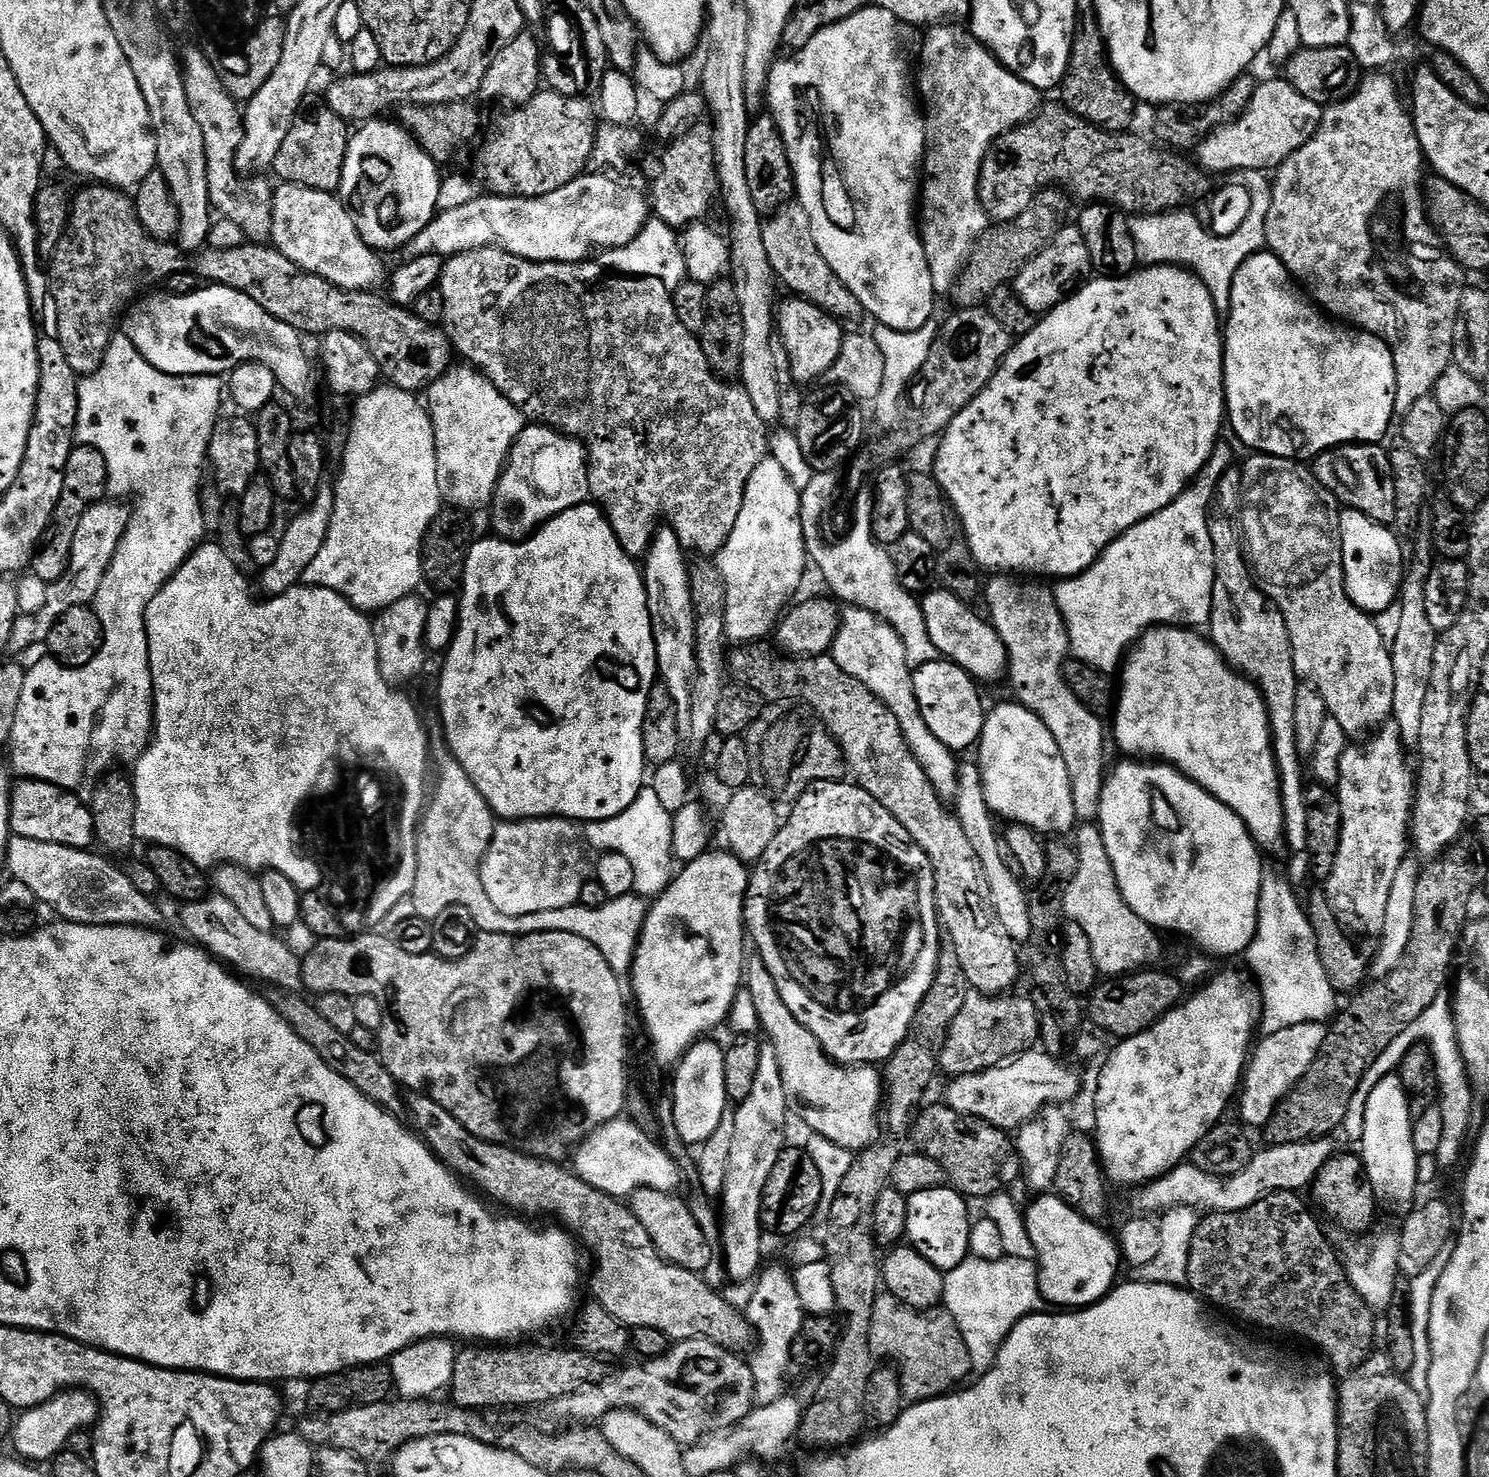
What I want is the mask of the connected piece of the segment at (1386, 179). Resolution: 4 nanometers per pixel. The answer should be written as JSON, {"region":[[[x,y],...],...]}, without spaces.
{"region":[[[1384,70],[1373,71],[1355,85],[1347,98],[1329,103],[1310,139],[1275,169],[1276,181],[1264,216],[1264,240],[1267,251],[1284,263],[1288,275],[1329,317],[1370,336],[1379,336],[1395,355],[1396,372],[1404,372],[1404,368],[1417,368],[1416,356],[1420,352],[1416,352],[1416,344],[1420,340],[1432,344],[1434,333],[1427,325],[1428,316],[1420,312],[1420,304],[1392,288],[1390,276],[1396,276],[1396,272],[1381,255],[1381,245],[1376,245],[1372,219],[1381,211],[1376,205],[1381,185],[1419,180],[1425,175],[1426,161],[1409,109],[1405,101],[1400,101],[1400,92],[1388,74]]]}

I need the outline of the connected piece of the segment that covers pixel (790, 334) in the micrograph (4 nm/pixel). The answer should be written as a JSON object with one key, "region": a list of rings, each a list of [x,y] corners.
{"region":[[[788,298],[784,305],[779,305],[775,313],[775,331],[778,340],[784,343],[784,352],[788,355],[788,368],[800,384],[808,384],[819,376],[827,377],[835,360],[839,358],[845,329],[840,329],[841,321],[829,315],[819,306],[805,298]]]}

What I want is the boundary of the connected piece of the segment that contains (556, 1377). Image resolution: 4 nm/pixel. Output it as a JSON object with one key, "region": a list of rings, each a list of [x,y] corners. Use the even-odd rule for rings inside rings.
{"region":[[[464,1346],[456,1353],[454,1378],[450,1389],[451,1403],[460,1408],[488,1410],[484,1408],[532,1408],[562,1398],[587,1384],[602,1382],[610,1374],[596,1356],[575,1352],[572,1348],[520,1348],[524,1346]]]}

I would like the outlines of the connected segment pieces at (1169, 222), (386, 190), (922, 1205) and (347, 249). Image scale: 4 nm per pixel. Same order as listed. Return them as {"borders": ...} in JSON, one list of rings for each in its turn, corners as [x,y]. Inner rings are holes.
{"borders":[[[[1187,208],[1173,209],[1171,212],[1156,213],[1154,215],[1129,217],[1127,235],[1130,239],[1132,254],[1135,254],[1138,264],[1145,267],[1154,266],[1156,250],[1160,258],[1166,258],[1172,264],[1172,258],[1178,258],[1178,266],[1187,266],[1207,286],[1212,300],[1216,302],[1217,309],[1227,309],[1229,294],[1232,292],[1235,261],[1228,260],[1221,270],[1218,270],[1216,261],[1226,256],[1226,250],[1199,218]]],[[[371,119],[355,129],[360,135],[356,144],[372,156],[372,160],[368,160],[368,184],[364,184],[364,188],[368,188],[372,196],[400,196],[400,204],[376,204],[376,208],[384,208],[384,220],[388,220],[396,208],[400,208],[400,212],[408,212],[408,204],[404,204],[404,200],[420,200],[416,208],[424,208],[424,212],[436,216],[441,169],[407,129],[386,119]]],[[[951,1186],[930,1188],[909,1195],[906,1202],[908,1208],[904,1212],[904,1235],[910,1247],[922,1254],[926,1262],[946,1274],[957,1268],[963,1260],[969,1259],[974,1220],[973,1217],[968,1217],[969,1201],[961,1193]]],[[[281,183],[270,206],[270,239],[277,252],[298,265],[304,272],[324,278],[347,292],[367,292],[385,285],[388,270],[382,266],[377,253],[362,242],[354,225],[337,224],[329,220],[328,211],[316,210],[317,197],[298,184]]]]}

